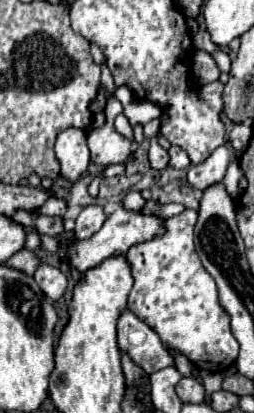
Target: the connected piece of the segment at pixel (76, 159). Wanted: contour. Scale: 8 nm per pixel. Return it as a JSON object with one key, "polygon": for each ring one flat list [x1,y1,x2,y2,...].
{"polygon":[[77,128,63,130,57,136,55,154,61,164,61,176,69,182,77,182,89,166,89,148,87,148,87,134]]}

